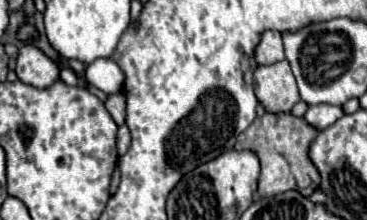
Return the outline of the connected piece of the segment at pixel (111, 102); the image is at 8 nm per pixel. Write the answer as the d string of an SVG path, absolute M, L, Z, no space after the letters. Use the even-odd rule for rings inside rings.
M112 94L106 100L106 110L110 112L110 116L114 118L114 122L118 126L124 124L126 120L126 104L124 104L124 94Z

